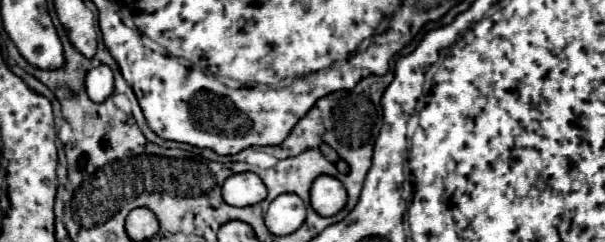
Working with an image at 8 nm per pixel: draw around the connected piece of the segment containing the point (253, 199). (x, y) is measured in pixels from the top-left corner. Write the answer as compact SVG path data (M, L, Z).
M255 172L233 174L223 184L223 200L229 206L253 206L267 198L267 188Z

